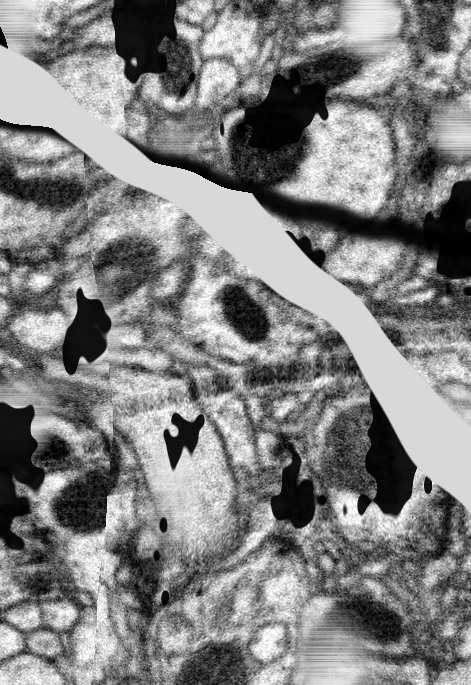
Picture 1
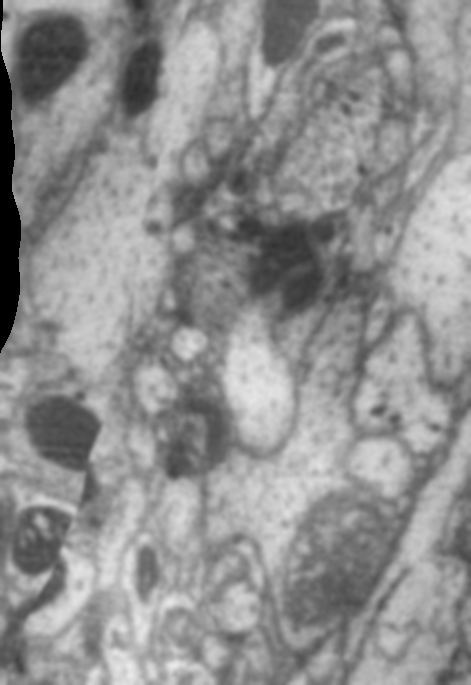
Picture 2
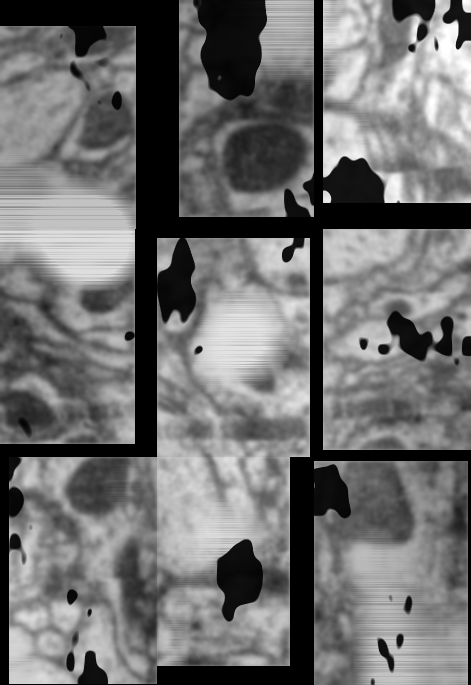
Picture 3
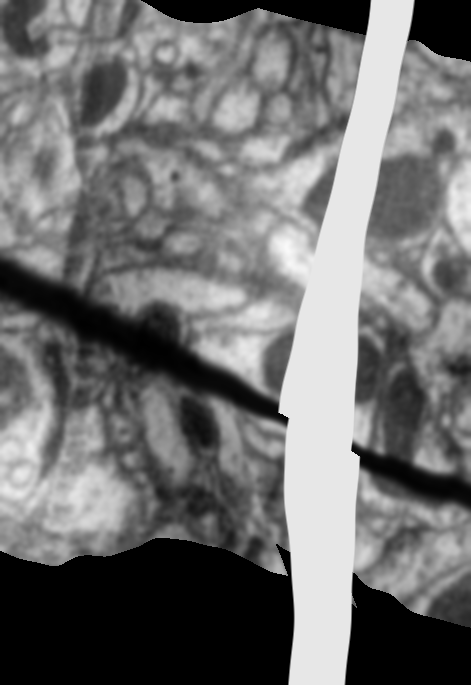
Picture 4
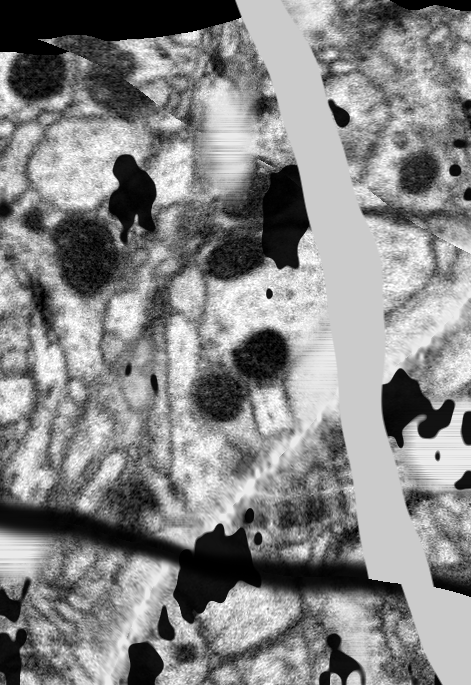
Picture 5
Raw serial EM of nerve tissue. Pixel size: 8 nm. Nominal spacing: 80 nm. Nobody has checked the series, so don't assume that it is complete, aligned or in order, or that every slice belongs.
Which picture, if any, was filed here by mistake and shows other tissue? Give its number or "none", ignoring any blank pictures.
2

